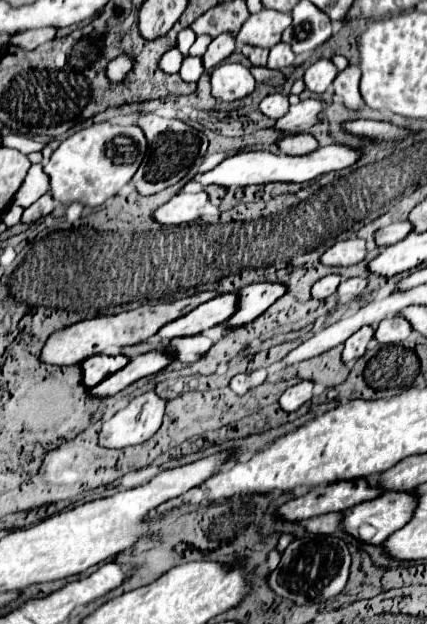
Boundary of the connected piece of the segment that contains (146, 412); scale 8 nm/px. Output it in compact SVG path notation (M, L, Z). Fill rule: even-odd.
M147 391L103 423L97 443L107 449L123 449L145 443L161 427L163 411L165 401L155 391Z

